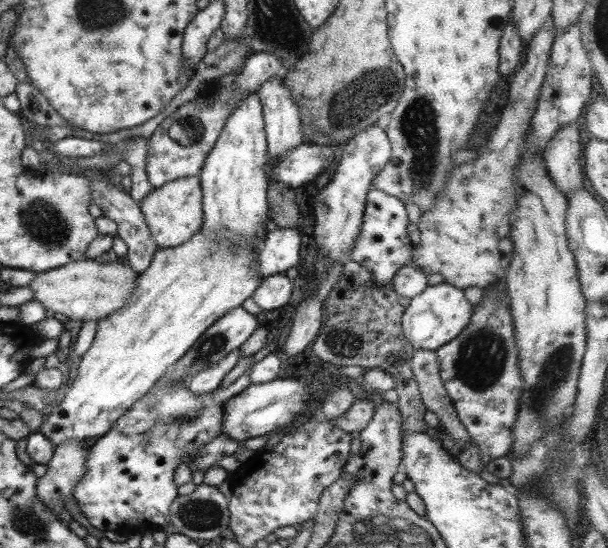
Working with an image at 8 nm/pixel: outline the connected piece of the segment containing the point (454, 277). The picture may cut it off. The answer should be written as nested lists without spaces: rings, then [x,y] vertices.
[[[547,20],[542,29],[534,38],[524,46],[524,62],[518,67],[510,78],[508,86],[508,99],[501,110],[500,119],[490,131],[486,143],[476,151],[477,156],[470,163],[456,165],[450,170],[444,189],[437,195],[433,207],[422,212],[417,224],[420,232],[420,242],[411,248],[410,263],[412,267],[427,276],[440,274],[444,282],[454,288],[464,290],[468,286],[477,286],[486,290],[488,286],[498,283],[506,275],[506,269],[511,260],[512,244],[510,243],[509,215],[515,208],[514,172],[522,148],[522,135],[529,128],[530,120],[536,105],[540,86],[546,76],[546,65],[550,58],[550,49],[554,36],[552,36],[552,20]]]

